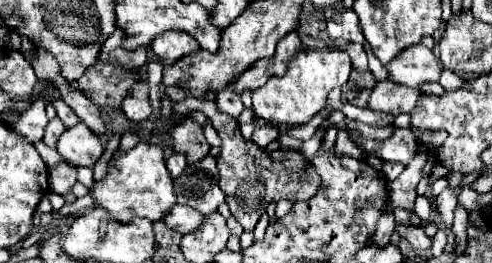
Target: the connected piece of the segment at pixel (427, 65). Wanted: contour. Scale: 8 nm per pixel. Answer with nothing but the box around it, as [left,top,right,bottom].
[388,43,442,87]

